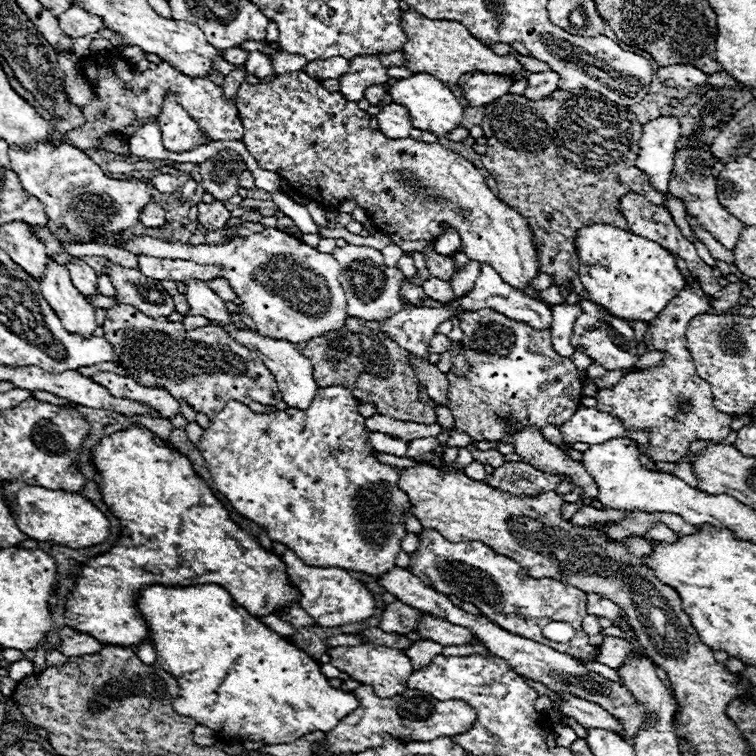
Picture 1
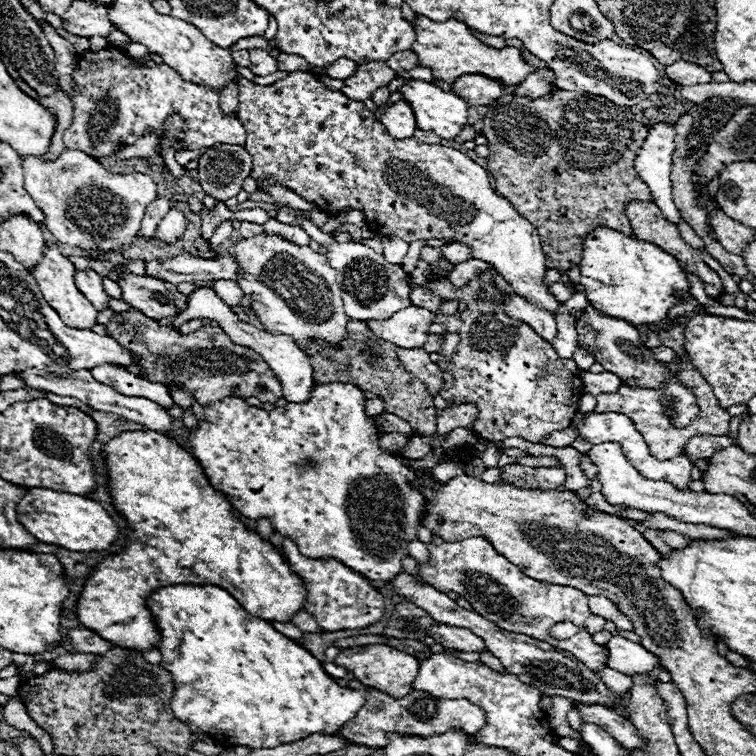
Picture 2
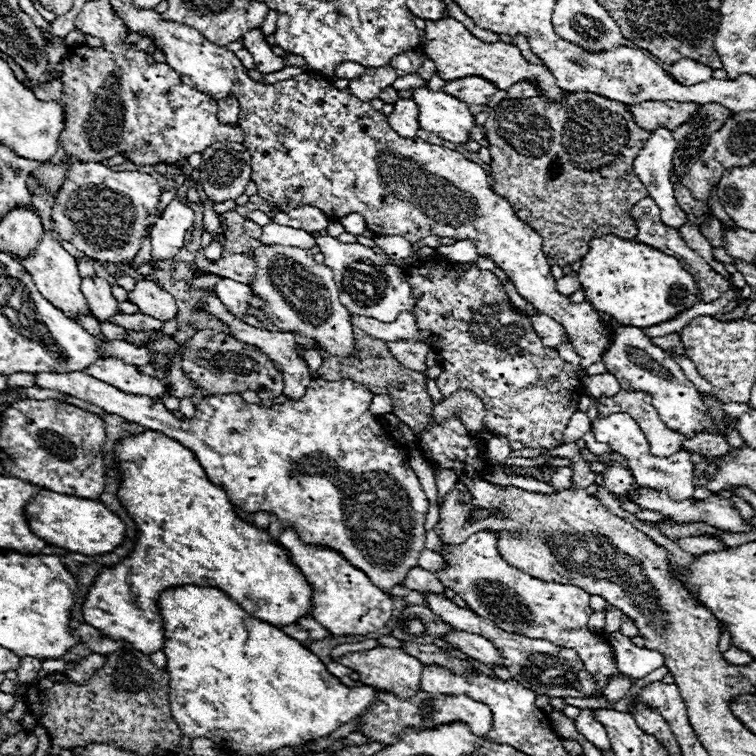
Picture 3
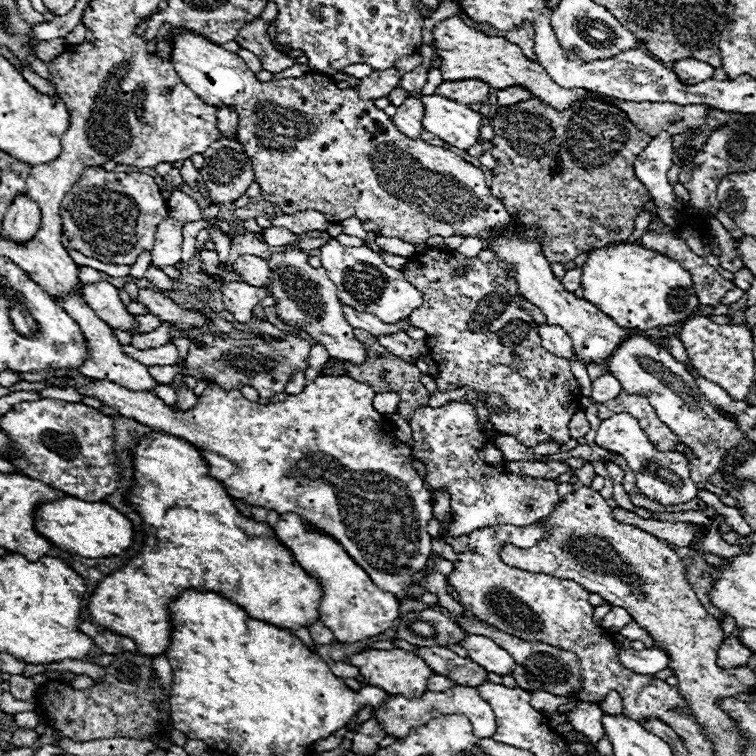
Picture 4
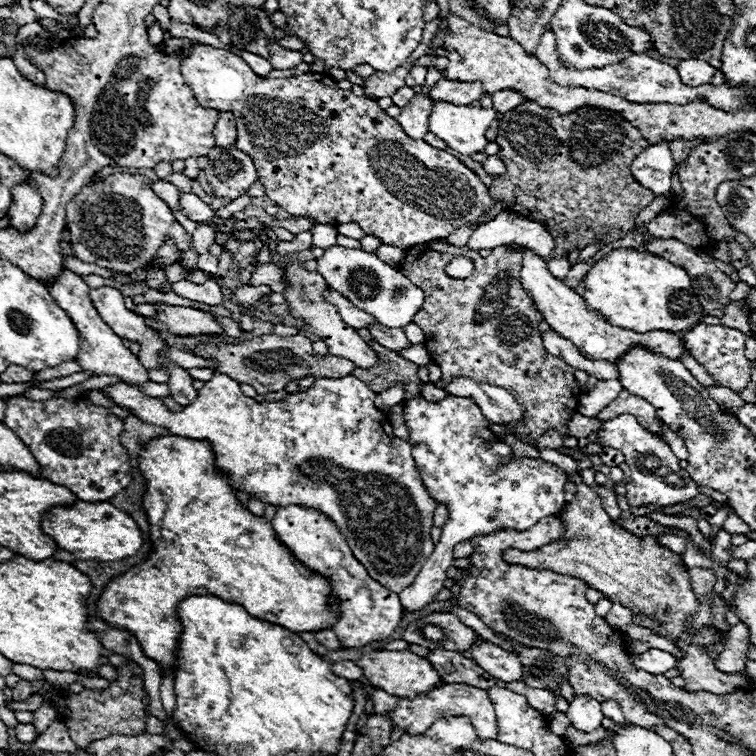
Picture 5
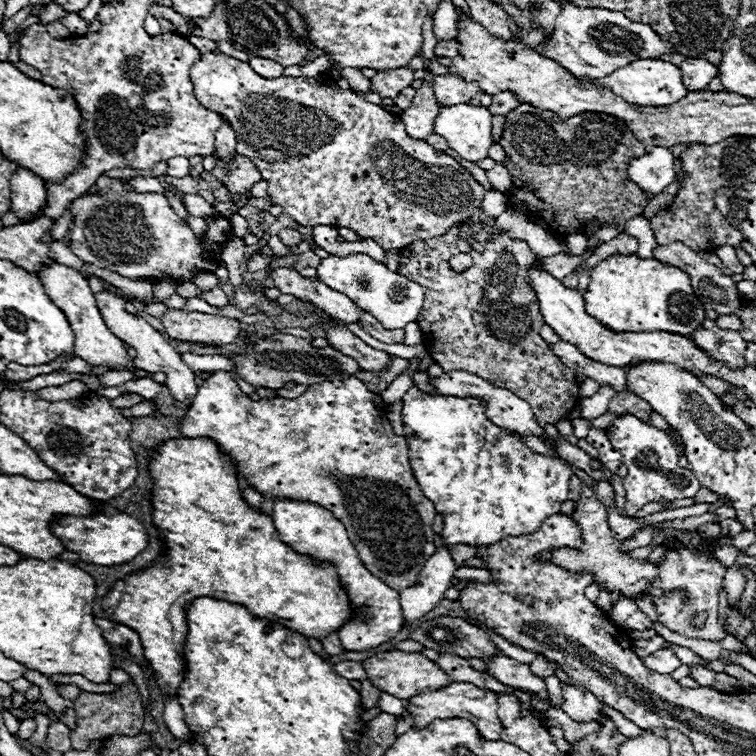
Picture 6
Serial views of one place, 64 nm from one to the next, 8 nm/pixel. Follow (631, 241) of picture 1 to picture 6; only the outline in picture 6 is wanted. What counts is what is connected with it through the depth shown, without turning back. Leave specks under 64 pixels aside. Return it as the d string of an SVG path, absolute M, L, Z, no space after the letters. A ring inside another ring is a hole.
M636 254L612 256L590 272L590 284L582 292L586 312L614 332L670 332L690 336L702 326L704 306L690 286L686 272L666 266L654 258L642 260Z

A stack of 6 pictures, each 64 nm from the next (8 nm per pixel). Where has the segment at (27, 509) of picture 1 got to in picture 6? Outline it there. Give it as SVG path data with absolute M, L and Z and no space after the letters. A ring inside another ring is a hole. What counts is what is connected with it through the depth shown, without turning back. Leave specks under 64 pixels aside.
M104 506L98 516L82 518L82 516L62 516L52 524L52 532L62 540L64 548L76 552L82 562L100 564L100 566L118 566L134 560L148 546L146 528L132 516Z

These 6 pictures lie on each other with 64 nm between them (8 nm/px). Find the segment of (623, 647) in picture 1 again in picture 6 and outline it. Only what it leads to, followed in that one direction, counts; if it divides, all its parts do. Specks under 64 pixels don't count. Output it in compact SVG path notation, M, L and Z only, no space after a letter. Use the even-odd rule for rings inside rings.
M662 648L662 650L656 650L654 654L642 658L642 664L646 664L646 668L650 668L654 672L672 674L682 662L680 662L680 658L676 656L676 652L672 648Z

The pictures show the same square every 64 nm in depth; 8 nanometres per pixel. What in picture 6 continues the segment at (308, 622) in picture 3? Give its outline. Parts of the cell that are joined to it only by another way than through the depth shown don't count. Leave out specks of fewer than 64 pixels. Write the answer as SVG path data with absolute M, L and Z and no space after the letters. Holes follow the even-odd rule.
M330 634L330 636L322 638L320 642L324 644L324 650L326 650L330 656L336 656L336 654L342 654L342 652L344 652L344 648L342 648L342 644L340 644L340 640L338 640L338 634Z

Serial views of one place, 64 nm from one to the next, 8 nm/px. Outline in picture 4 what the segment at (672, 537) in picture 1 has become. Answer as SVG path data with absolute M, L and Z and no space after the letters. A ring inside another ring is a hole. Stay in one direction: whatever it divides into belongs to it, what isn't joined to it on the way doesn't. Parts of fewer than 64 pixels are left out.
M714 516L708 524L708 536L704 538L702 542L702 548L706 552L712 552L712 554L718 554L718 556L724 556L724 558L732 558L732 556L738 556L738 554L744 554L744 552L750 552L750 546L752 544L740 544L740 546L730 546L726 544L720 534L718 534L718 528L720 526L720 518Z

